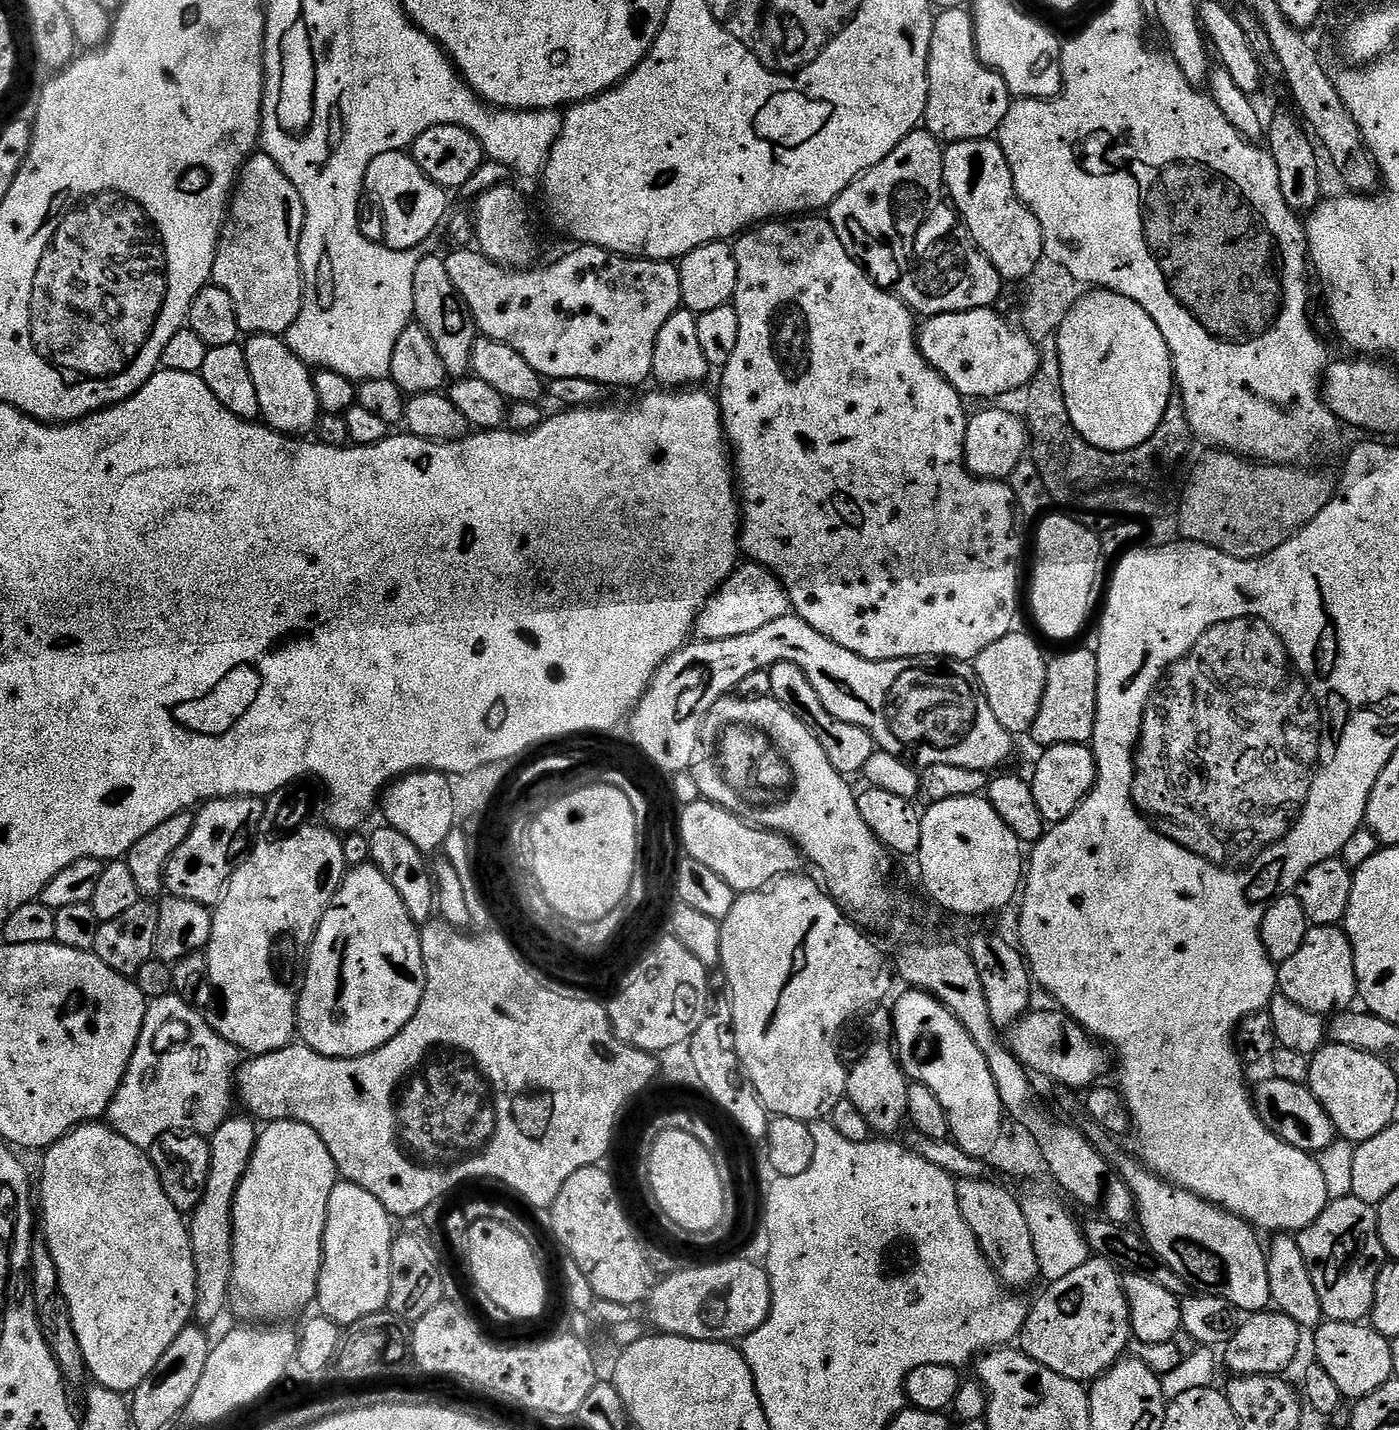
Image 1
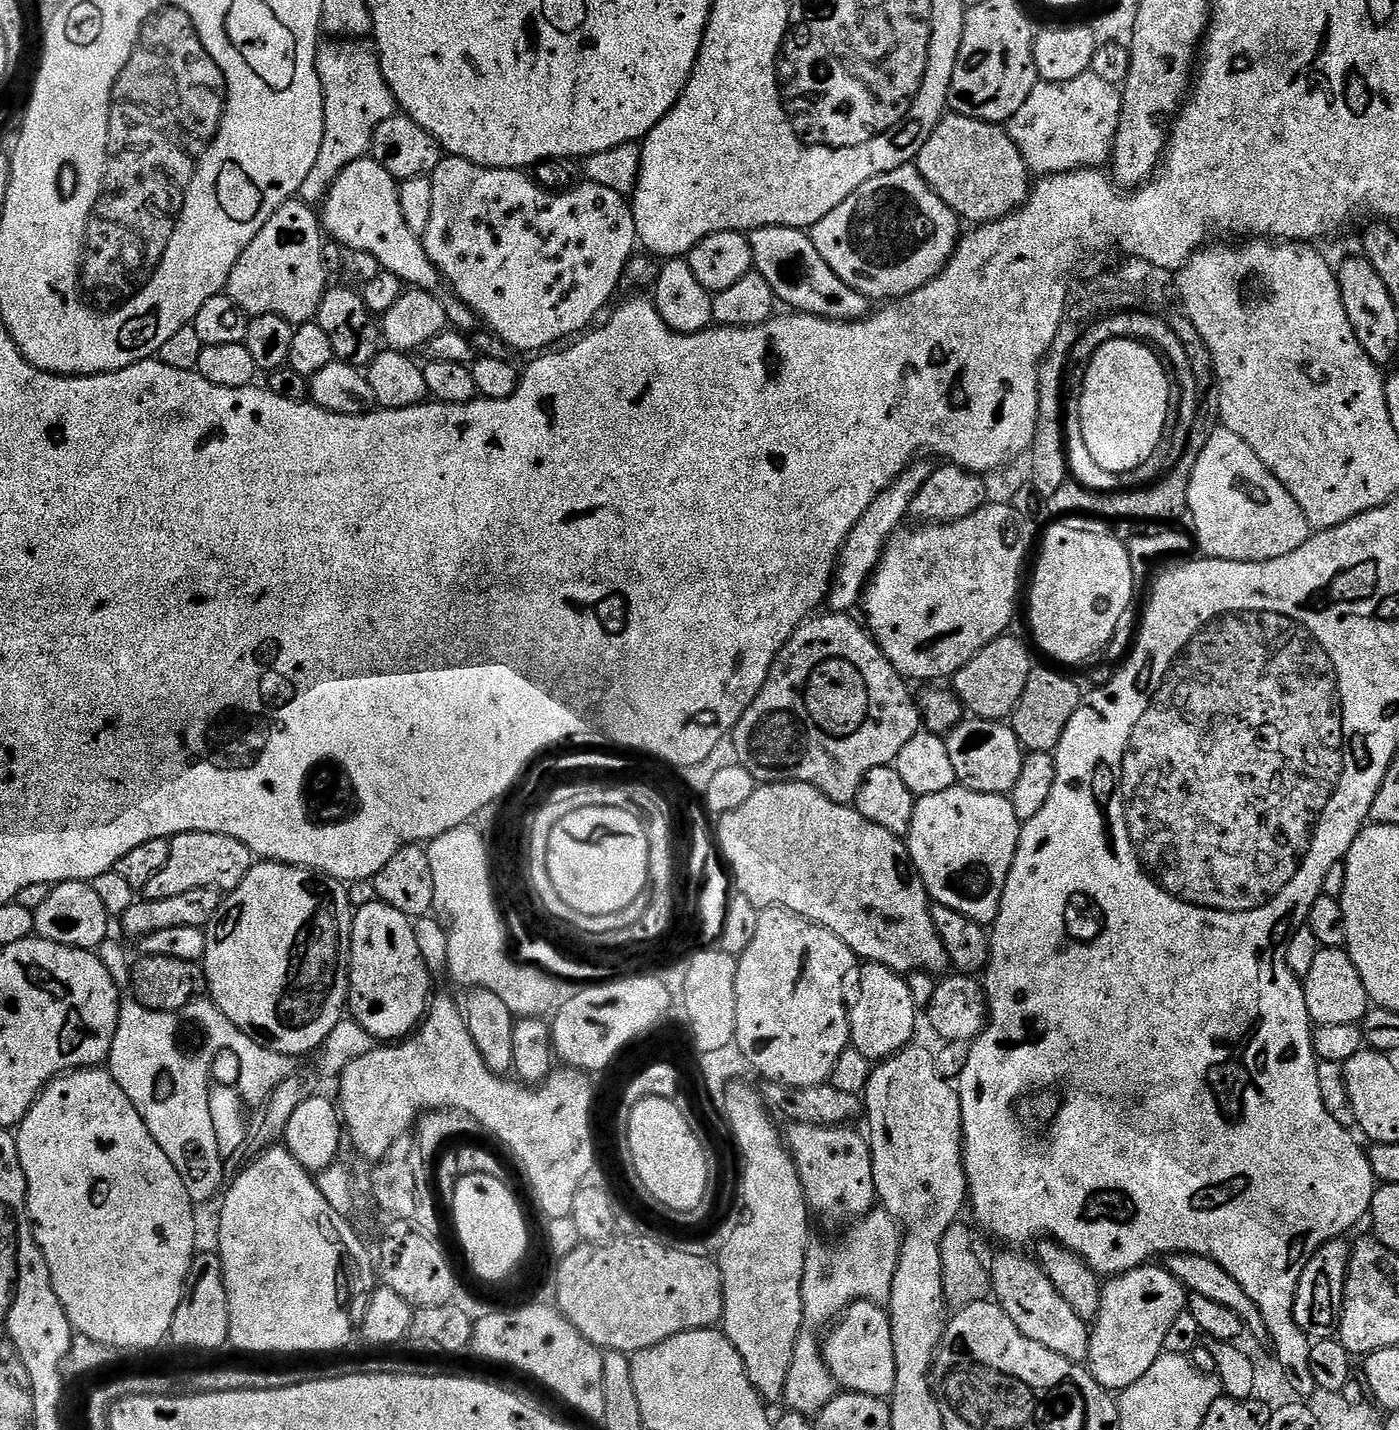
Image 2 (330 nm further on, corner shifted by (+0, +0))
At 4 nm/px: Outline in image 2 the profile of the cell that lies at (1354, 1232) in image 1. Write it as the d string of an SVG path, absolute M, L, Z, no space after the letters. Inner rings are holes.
M1341 1238L1323 1244L1310 1258L1294 1298L1294 1318L1298 1326L1313 1341L1331 1340L1337 1335L1340 1315L1344 1309L1344 1283L1348 1277L1348 1263L1352 1257L1349 1241Z

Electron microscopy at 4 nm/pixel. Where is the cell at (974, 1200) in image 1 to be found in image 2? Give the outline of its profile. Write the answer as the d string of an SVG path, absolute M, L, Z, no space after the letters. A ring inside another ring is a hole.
M1004 1250L993 1264L990 1264L990 1292L995 1303L1038 1346L1046 1346L1046 1350L1054 1350L1054 1354L1062 1354L1062 1358L1075 1360L1077 1362L1087 1361L1088 1337L1090 1335L1089 1325L1070 1306L1066 1306L1062 1294L1054 1290L1054 1282L1040 1269L1035 1259L1027 1260L1019 1256L1019 1251Z

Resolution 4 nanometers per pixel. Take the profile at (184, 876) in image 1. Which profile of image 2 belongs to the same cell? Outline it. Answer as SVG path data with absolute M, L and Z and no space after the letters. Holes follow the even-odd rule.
M187 832L171 837L170 858L166 866L150 878L142 896L146 900L174 898L186 894L189 890L215 888L221 893L233 892L252 869L254 857L245 844L230 838L226 834L206 834L205 832Z

